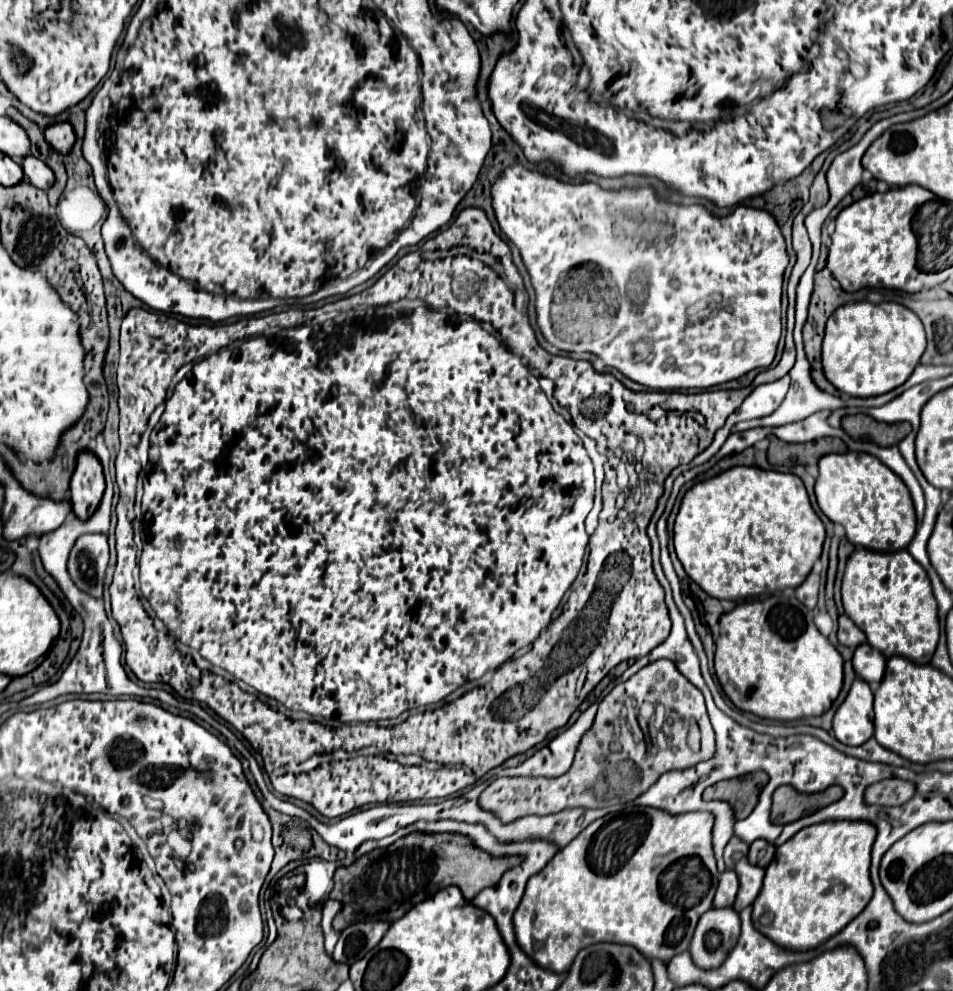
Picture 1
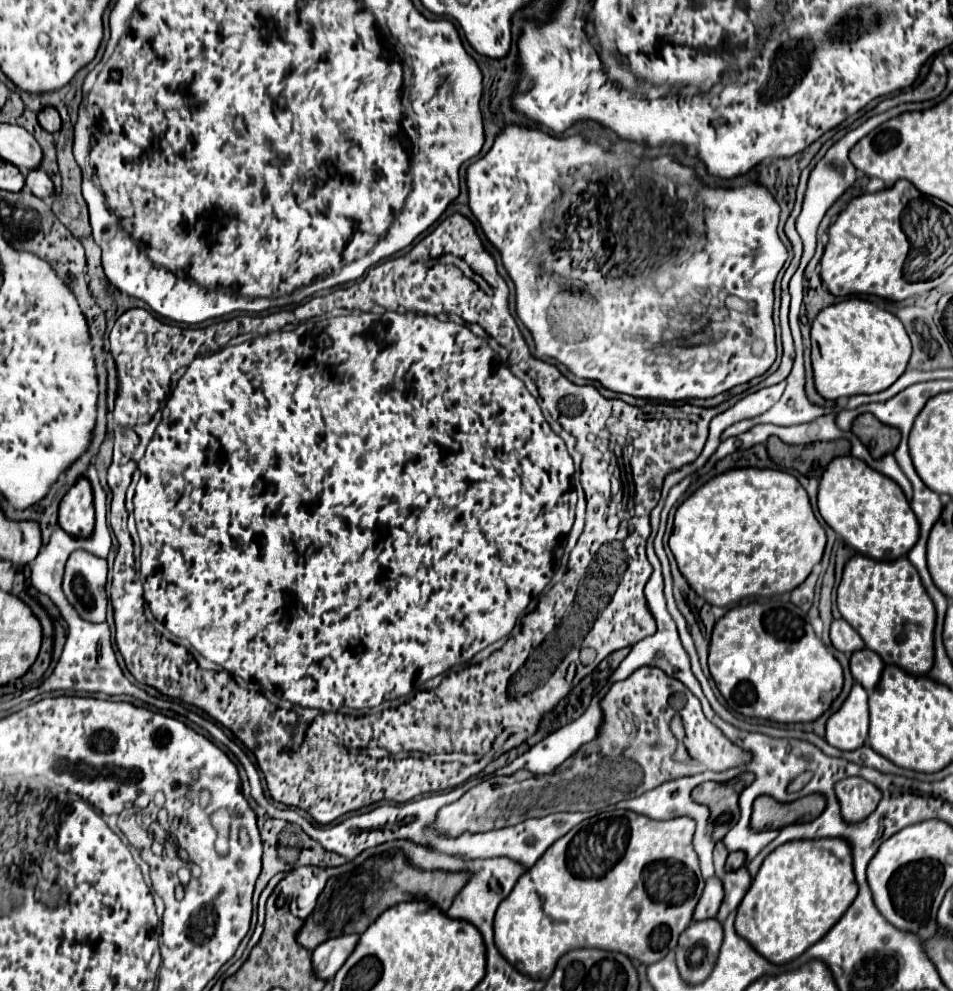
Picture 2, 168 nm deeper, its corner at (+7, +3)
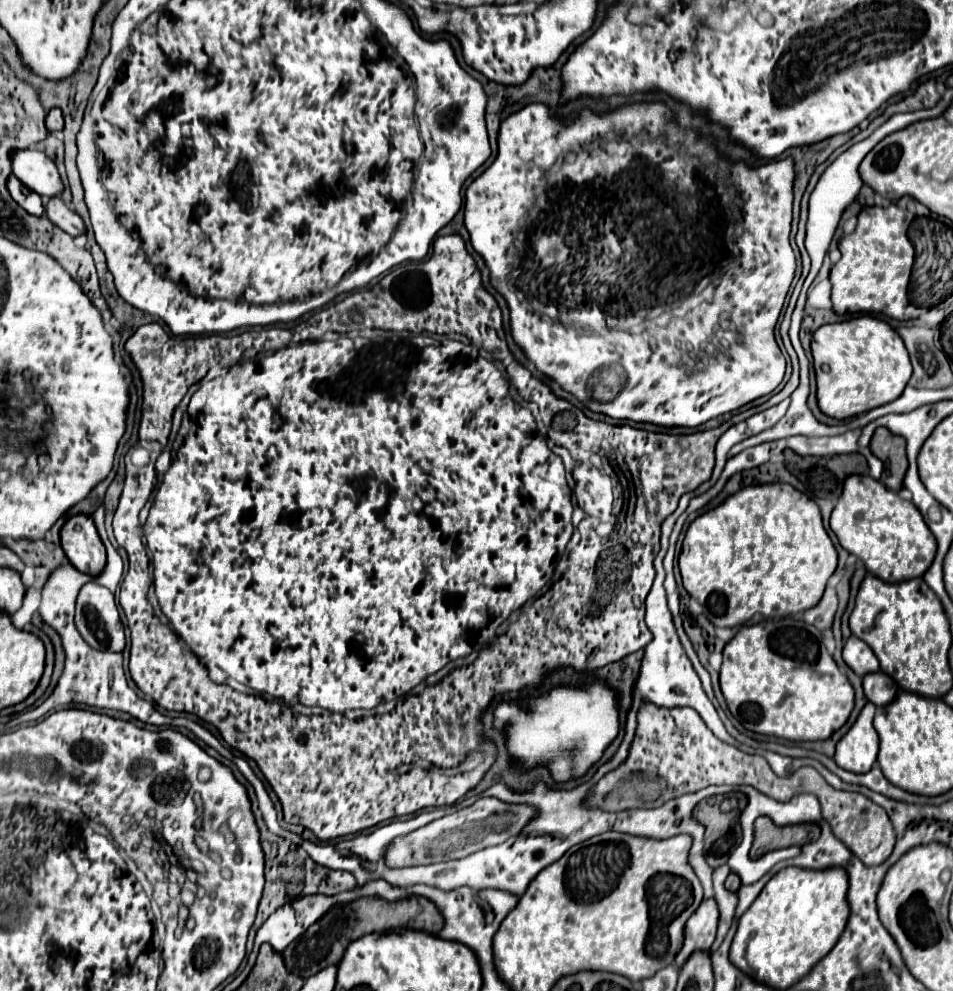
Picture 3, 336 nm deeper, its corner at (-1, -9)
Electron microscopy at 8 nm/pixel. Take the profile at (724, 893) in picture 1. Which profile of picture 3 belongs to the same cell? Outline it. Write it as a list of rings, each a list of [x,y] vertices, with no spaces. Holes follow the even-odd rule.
[[[704,899],[702,905],[696,909],[696,913],[686,923],[686,939],[680,955],[676,957],[676,965],[680,967],[690,953],[698,949],[710,949],[716,939],[716,927],[718,927],[720,911],[714,899]]]

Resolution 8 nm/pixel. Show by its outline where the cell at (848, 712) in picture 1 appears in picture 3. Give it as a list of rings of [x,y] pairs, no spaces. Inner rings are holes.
[[[866,703],[850,731],[836,743],[836,763],[854,773],[866,773],[876,763],[878,733],[872,727],[876,707]]]

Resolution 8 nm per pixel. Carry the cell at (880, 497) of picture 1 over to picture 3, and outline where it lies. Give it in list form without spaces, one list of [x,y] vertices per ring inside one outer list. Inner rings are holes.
[[[850,475],[844,481],[842,495],[830,517],[830,527],[840,545],[864,561],[868,573],[888,583],[922,577],[936,555],[936,539],[914,503],[868,475]]]

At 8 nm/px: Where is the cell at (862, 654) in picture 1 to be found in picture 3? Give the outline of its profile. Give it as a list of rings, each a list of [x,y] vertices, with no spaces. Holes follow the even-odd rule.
[[[876,671],[876,673],[864,675],[864,693],[870,703],[874,703],[876,707],[884,707],[896,697],[898,691],[894,681],[886,673]]]

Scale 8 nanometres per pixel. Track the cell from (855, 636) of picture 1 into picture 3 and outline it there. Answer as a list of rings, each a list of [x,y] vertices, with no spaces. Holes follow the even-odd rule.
[[[850,635],[844,643],[842,649],[842,657],[846,661],[846,665],[860,677],[864,677],[868,671],[878,671],[878,659],[874,655],[874,651],[858,637]]]

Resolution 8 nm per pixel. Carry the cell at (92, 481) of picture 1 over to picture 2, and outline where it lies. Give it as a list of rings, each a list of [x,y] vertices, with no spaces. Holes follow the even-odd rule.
[[[80,479],[62,499],[58,525],[74,539],[88,537],[94,527],[94,505],[92,487],[88,479]]]

